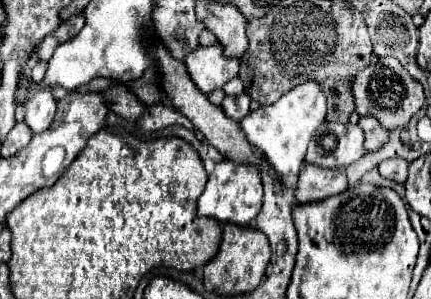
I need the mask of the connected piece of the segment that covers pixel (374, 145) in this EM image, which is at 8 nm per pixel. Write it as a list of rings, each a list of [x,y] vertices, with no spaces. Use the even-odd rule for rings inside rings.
[[[361,117],[359,119],[359,127],[365,131],[365,149],[367,151],[377,151],[385,145],[389,131],[383,129],[383,125],[379,123],[379,119],[375,117]]]

